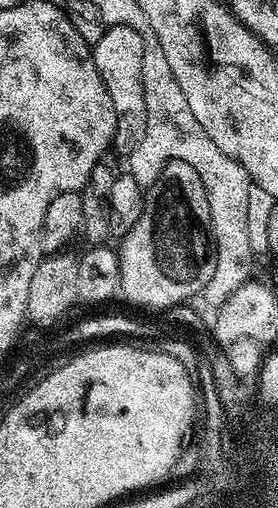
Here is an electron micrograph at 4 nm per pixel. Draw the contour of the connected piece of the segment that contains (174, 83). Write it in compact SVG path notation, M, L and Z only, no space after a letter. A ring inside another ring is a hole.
M156 44L145 47L143 88L147 100L147 132L144 140L128 155L128 173L133 175L140 186L148 188L155 184L165 164L173 158L183 160L183 164L191 164L191 168L199 172L199 180L203 180L207 204L210 205L209 227L213 233L212 241L217 256L216 275L205 286L203 299L212 308L220 308L237 293L244 282L254 277L255 255L251 240L247 237L247 192L251 185L249 173L238 162L231 160L231 156L223 156L223 152L211 144L211 136L199 128L199 120L195 120L191 108L187 108L187 100L179 89L179 80L171 76L163 48ZM217 290L223 293L217 295Z

